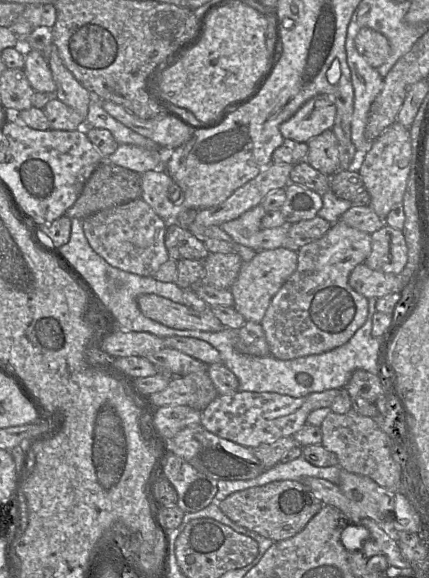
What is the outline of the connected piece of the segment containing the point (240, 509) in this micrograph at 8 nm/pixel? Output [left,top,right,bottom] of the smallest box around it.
[218,480,324,541]

